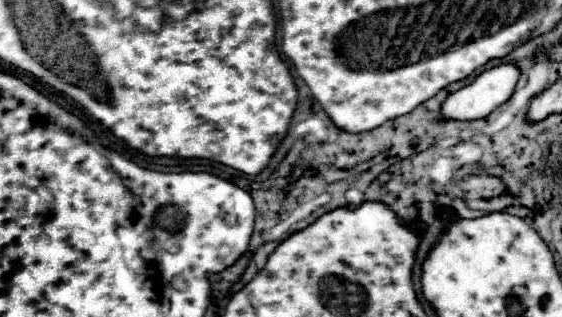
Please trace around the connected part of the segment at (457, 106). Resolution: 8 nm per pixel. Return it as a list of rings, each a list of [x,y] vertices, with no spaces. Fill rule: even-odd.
[[[497,65],[483,71],[471,85],[451,93],[443,101],[441,115],[459,121],[483,119],[511,97],[517,79],[519,69],[513,65]]]

